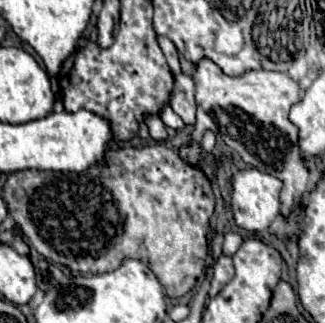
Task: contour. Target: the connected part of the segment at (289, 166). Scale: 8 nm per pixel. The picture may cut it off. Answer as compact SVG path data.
M202 58L194 66L194 84L196 84L196 104L198 118L194 124L192 146L180 148L180 156L196 164L200 158L200 140L204 130L212 130L216 136L236 150L242 160L250 166L256 166L262 172L268 172L284 182L280 192L282 216L290 216L296 204L302 202L308 192L308 168L304 166L302 154L298 154L298 130L288 120L290 106L298 102L300 88L294 80L290 80L284 72L250 72L238 78L226 76L212 60Z

